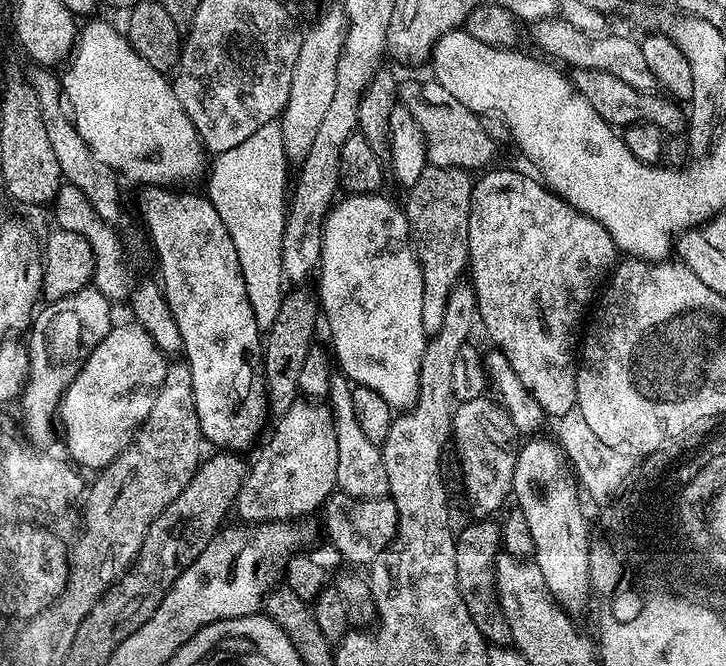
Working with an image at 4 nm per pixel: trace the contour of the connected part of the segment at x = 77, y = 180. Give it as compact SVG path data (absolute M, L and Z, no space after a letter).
M44 66L33 67L30 83L32 89L38 94L38 100L42 106L42 118L46 122L46 134L50 134L50 143L54 145L54 154L58 157L61 177L67 183L78 186L82 190L86 202L91 205L93 213L105 222L112 222L120 216L120 188L116 185L118 173L82 138L82 134L76 132L76 125L72 123L72 117L66 111L66 101L62 91L61 81L55 71Z

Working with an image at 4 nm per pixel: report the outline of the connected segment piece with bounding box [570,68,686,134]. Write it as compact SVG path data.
M573 68L570 83L593 108L594 114L617 130L623 130L629 124L653 124L665 134L680 134L685 131L686 112L679 103L666 98L662 100L657 94L638 92L632 86L626 86L626 82L622 82L620 78L614 78L614 74L606 74L604 70Z

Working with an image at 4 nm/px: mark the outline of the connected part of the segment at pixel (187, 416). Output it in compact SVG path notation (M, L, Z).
M185 361L169 363L151 414L145 420L144 427L137 432L134 443L114 463L103 469L97 475L99 478L94 486L89 487L84 514L84 537L81 538L80 545L74 548L74 569L70 574L73 581L84 580L87 576L119 578L140 559L142 544L146 542L150 526L192 481L197 466L204 458L202 448L205 446L197 403L194 402L193 374Z

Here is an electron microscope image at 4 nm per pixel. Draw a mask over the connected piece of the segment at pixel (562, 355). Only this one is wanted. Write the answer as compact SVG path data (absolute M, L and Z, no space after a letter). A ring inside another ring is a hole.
M498 168L494 172L488 170L484 176L472 185L472 201L470 202L470 218L468 219L468 268L470 269L470 283L476 292L476 311L479 323L484 323L484 328L488 331L488 336L493 340L499 352L506 356L506 362L514 368L514 374L518 376L522 386L534 396L534 402L544 411L545 417L559 418L573 411L576 406L576 364L574 363L574 345L578 340L576 327L580 324L580 319L584 316L584 304L588 304L597 295L598 289L609 279L614 265L618 260L618 249L613 243L607 231L601 224L591 220L588 216L581 215L573 208L569 207L564 200L548 191L539 179L531 175L523 176L520 172L511 172L508 168Z

